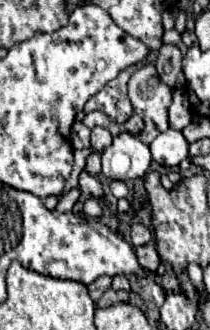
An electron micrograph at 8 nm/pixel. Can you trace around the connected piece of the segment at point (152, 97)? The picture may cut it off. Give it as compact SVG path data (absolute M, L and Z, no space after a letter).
M146 64L136 70L128 82L128 98L134 112L138 112L146 126L140 132L140 140L150 144L160 132L168 128L168 106L172 90L158 78L154 64Z

